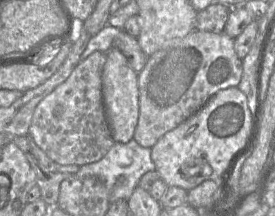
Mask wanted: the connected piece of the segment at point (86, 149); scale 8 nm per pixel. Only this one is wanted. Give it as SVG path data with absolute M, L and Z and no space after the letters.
M91 53L34 110L29 136L58 164L83 166L95 163L115 144L107 123L102 95L102 72L106 60L107 53Z

